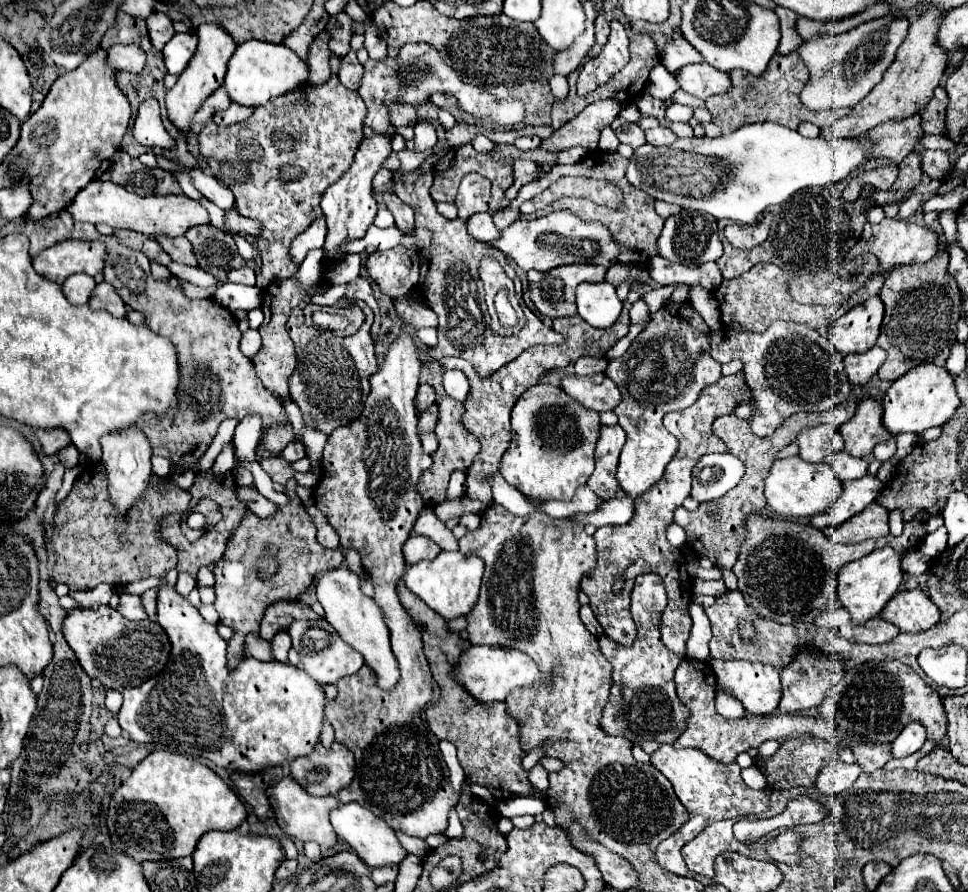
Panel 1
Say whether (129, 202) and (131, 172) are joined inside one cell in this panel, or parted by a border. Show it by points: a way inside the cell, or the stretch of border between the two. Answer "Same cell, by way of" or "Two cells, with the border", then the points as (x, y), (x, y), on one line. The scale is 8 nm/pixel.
Two cells, with the border (95, 180), (108, 180), (112, 183), (117, 183), (118, 185), (125, 187), (127, 190), (137, 193), (141, 196), (183, 194)

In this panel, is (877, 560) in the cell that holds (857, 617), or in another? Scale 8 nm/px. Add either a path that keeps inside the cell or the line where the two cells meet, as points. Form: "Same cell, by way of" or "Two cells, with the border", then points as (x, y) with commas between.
Same cell, by way of (861, 611)

